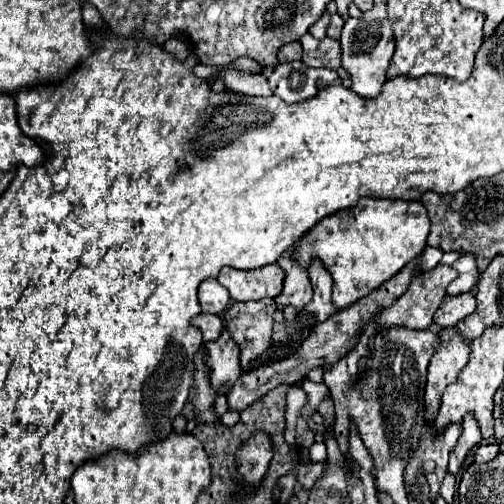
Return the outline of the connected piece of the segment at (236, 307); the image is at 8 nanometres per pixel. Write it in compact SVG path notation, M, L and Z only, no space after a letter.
M264 299L256 303L232 303L224 313L226 329L240 347L242 371L248 371L250 363L272 347L274 311L274 299Z

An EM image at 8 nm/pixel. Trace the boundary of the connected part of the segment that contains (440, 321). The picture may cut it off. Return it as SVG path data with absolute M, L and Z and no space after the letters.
M464 293L456 297L446 295L440 309L434 313L434 323L438 327L454 327L458 321L474 313L474 309L476 309L476 299L472 293Z

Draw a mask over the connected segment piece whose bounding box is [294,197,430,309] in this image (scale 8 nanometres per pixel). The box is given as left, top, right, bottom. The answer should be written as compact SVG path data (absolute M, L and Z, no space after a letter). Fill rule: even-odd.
M363 197L352 209L338 211L310 229L298 241L294 257L302 267L308 267L312 257L322 259L334 279L332 301L338 309L346 309L384 281L392 279L406 263L418 257L426 247L428 231L428 213L422 201ZM340 223L348 223L348 229L340 229Z

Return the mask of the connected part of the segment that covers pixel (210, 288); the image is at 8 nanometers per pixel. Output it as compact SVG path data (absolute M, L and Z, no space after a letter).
M206 279L198 287L198 301L200 301L200 307L204 313L220 315L222 311L228 309L230 295L216 279Z

